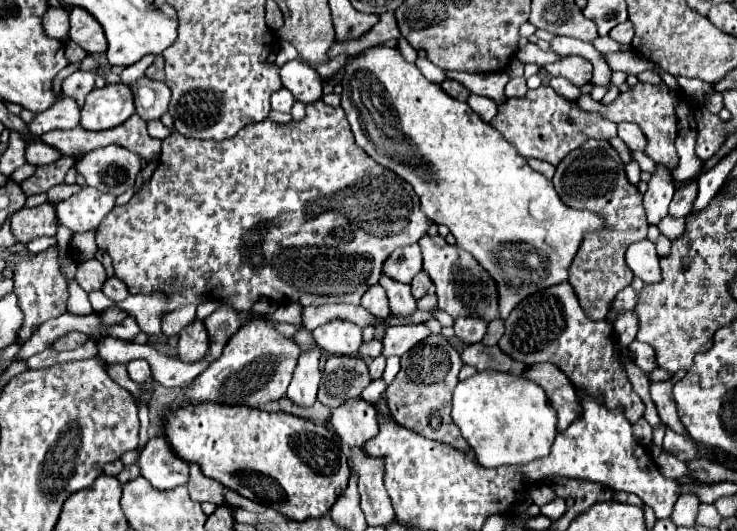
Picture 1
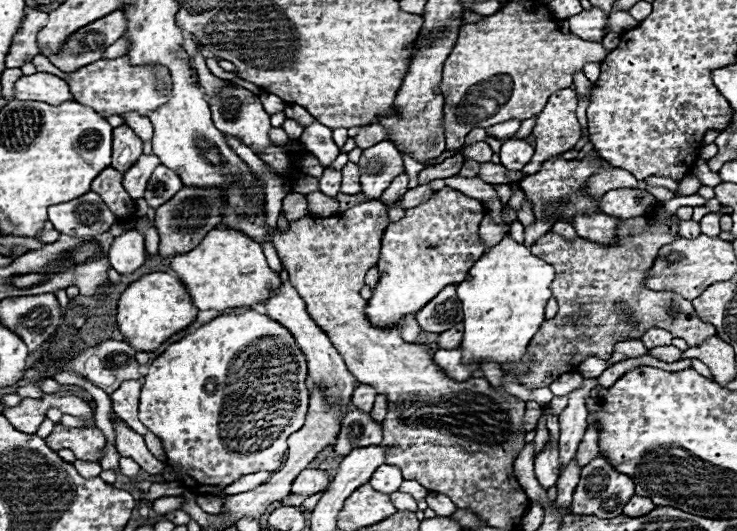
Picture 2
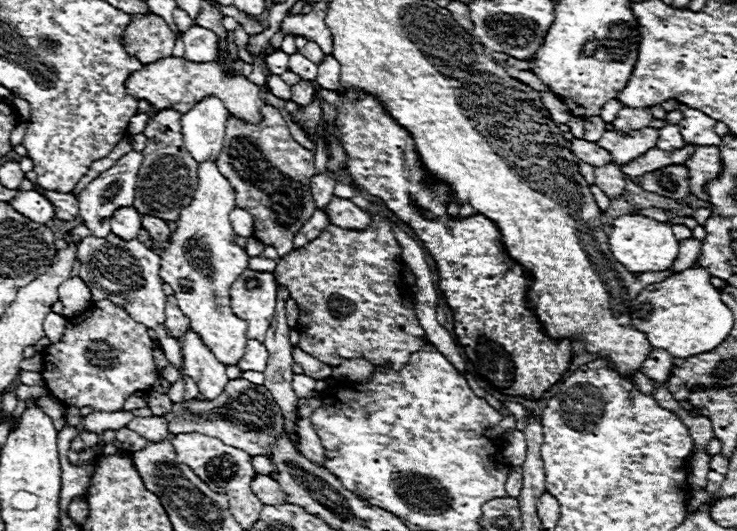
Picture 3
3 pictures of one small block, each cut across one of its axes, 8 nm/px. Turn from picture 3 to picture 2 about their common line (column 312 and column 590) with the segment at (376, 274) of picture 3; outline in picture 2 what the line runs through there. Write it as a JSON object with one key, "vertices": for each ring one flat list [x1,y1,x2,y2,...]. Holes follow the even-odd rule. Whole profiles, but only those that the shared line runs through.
{"vertices":[[654,208,646,212,646,216,624,220,624,224,618,226,618,236,610,244,598,244,584,238,566,240,548,232,530,246,538,258,556,268,552,292,560,310,556,318,544,320,532,338,524,356,528,374,516,378,520,384,526,388,550,386,560,374,574,372,578,364,590,356,608,360,618,342,640,340,646,328,666,328,674,338,684,338,688,346,698,346,702,340,716,334,712,324,696,316,690,300,676,292,646,290,642,284,650,264,654,264,654,252,658,252,662,244,670,244,670,240,678,238,680,220,674,214,666,214,664,220,658,220,658,216,660,210]]}

